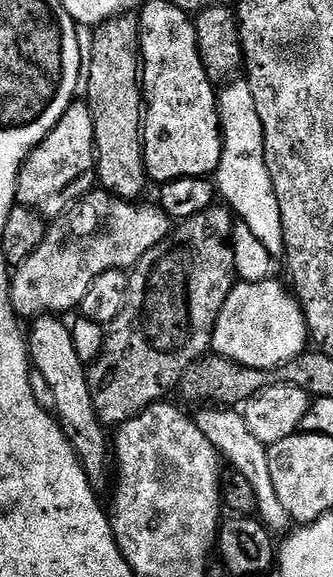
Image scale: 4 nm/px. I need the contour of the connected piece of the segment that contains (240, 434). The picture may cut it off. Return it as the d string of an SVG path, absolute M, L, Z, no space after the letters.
M204 407L200 414L195 414L194 420L202 435L214 443L214 447L222 454L223 460L233 466L235 472L246 475L254 487L254 495L258 495L258 517L269 529L279 531L290 525L290 518L286 507L282 507L282 499L278 499L278 491L274 489L274 479L270 475L268 449L261 441L254 439L248 429L246 419L236 411L229 411L224 407Z

